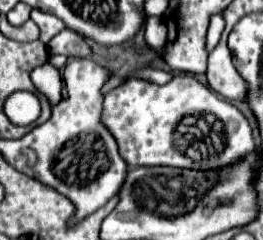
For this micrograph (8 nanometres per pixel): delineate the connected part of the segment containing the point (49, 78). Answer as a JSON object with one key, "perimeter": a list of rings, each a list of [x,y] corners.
{"perimeter":[[[43,64],[31,72],[31,80],[39,92],[49,96],[51,104],[55,106],[61,100],[61,74],[53,64]]]}

